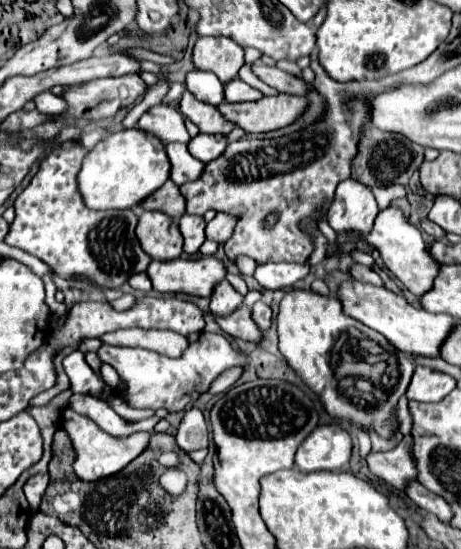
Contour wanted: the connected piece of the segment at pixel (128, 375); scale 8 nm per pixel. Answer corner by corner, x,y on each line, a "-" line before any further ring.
201,333
201,337
191,343
179,359
171,359
149,349
113,345
103,345
97,353
101,361
113,365
119,377
127,383
127,403
131,407
165,407
167,411
183,411
189,403
197,401
219,373
231,367
247,367
247,357
239,353
227,337
217,333

